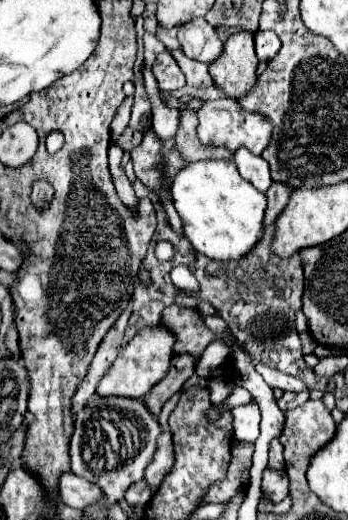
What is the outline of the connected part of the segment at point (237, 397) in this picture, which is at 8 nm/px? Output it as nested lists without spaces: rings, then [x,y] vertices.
[[[235,387],[233,393],[231,393],[231,397],[227,397],[225,405],[213,405],[213,409],[215,409],[215,413],[219,413],[219,411],[225,411],[225,409],[229,409],[229,407],[247,405],[247,403],[251,403],[251,401],[253,401],[253,397],[251,397],[251,393],[249,393],[247,389],[243,389],[243,387]]]

